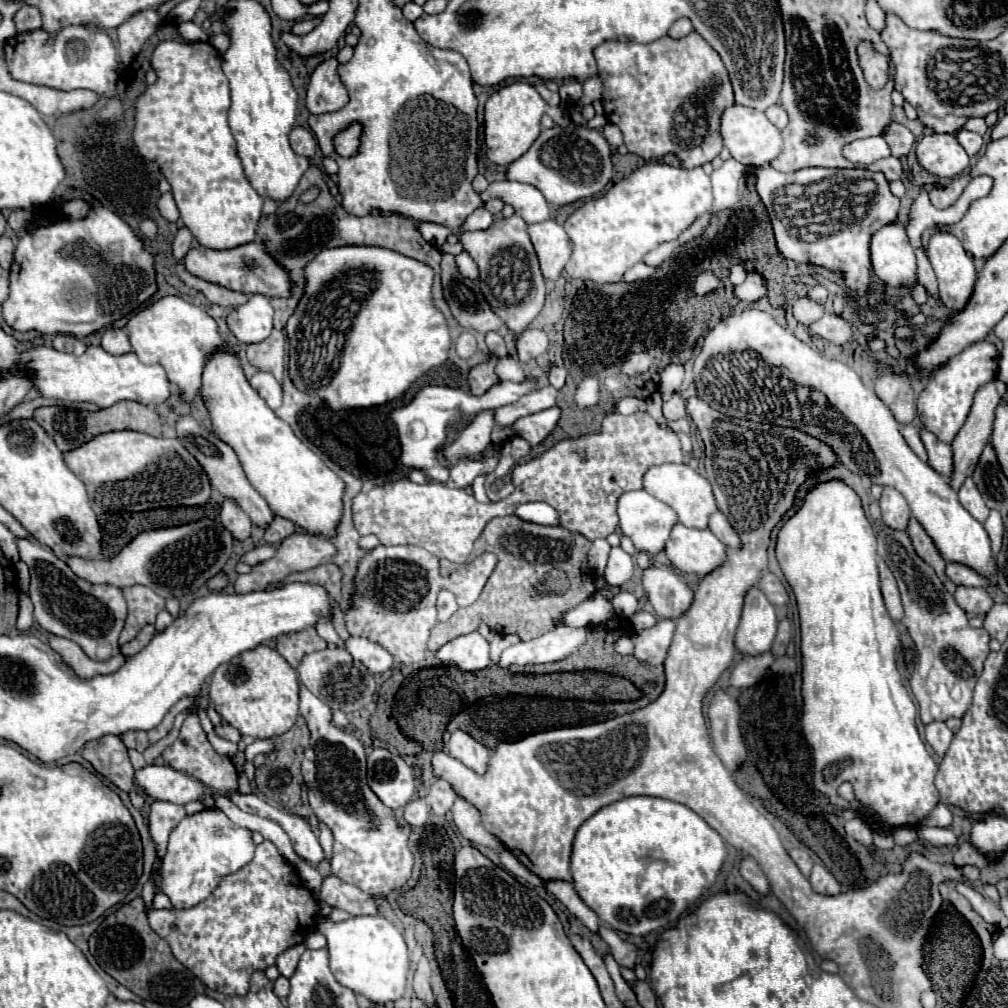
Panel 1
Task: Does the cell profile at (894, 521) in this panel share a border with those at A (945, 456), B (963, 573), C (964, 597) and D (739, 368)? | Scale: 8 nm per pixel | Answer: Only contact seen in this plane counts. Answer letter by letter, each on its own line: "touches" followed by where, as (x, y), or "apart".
A: apart
B: apart
C: apart
D: touches (900, 494)

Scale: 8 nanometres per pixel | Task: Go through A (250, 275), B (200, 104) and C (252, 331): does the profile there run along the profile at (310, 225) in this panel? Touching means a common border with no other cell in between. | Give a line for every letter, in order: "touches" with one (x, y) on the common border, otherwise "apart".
A: touches (280, 266)
B: touches (257, 226)
C: touches (273, 312)

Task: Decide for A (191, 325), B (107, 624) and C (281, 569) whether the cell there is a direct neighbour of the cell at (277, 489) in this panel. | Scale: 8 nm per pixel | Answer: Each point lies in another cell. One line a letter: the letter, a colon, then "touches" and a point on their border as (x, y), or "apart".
A: touches (204, 367)
B: apart
C: touches (313, 533)

